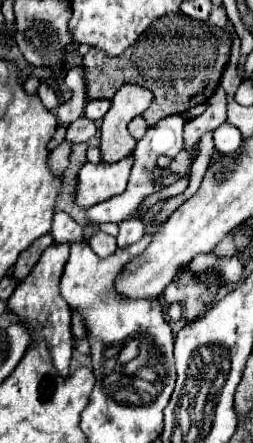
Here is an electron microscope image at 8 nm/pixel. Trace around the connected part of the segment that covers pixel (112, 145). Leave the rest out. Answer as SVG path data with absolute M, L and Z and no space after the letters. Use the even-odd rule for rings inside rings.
M124 84L118 88L116 96L110 100L110 110L102 122L102 162L116 162L132 154L136 140L128 134L126 126L134 116L140 116L150 108L154 96L148 88Z

